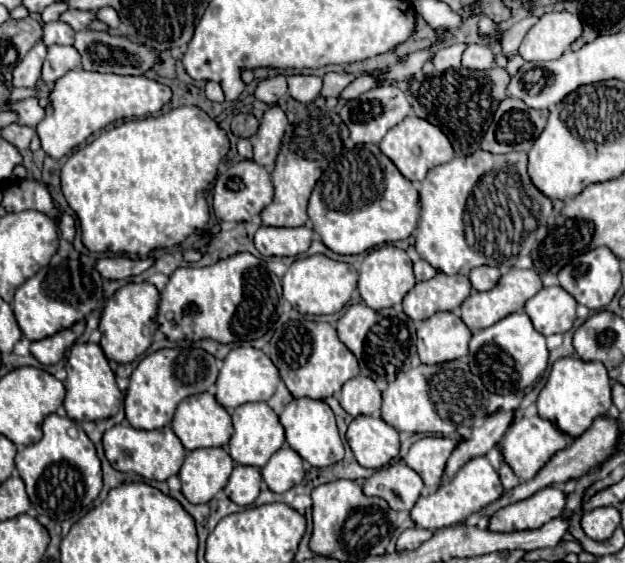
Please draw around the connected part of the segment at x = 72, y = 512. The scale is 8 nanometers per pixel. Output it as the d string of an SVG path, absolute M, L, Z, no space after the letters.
M56 413L48 415L42 431L44 437L38 443L22 447L16 453L16 469L26 485L32 507L40 515L48 515L56 523L78 519L102 489L102 469L96 449L79 424L68 417L58 417Z

